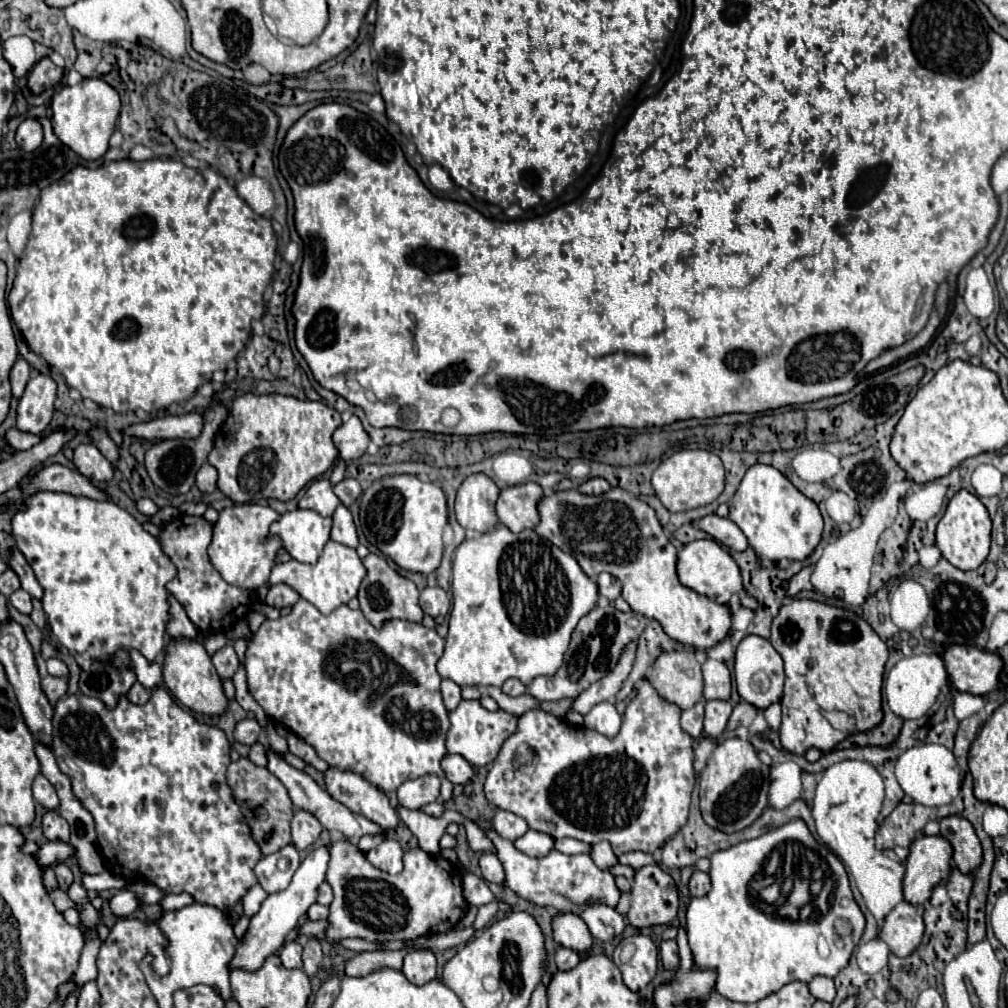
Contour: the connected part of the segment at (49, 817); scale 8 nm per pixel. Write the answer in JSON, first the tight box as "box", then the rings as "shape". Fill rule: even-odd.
{"box":[43,811,69,841],"shape":[[[47,811],[43,817],[43,833],[49,841],[69,841],[69,823],[57,811]]]}

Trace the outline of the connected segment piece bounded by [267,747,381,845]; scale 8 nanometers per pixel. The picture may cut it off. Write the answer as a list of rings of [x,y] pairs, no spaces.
[[[267,747],[267,769],[287,787],[289,797],[291,797],[291,801],[293,801],[293,805],[295,805],[297,809],[305,809],[305,811],[313,813],[313,815],[321,821],[321,825],[323,825],[325,829],[329,829],[329,831],[333,831],[333,829],[341,831],[353,845],[357,845],[363,835],[381,833],[381,829],[379,829],[375,823],[367,821],[363,815],[357,815],[357,813],[349,811],[345,805],[341,805],[339,801],[335,801],[335,799],[333,799],[323,787],[319,787],[305,771],[299,771],[299,769],[295,769],[295,767],[291,767],[283,757],[279,757],[279,755],[277,755],[273,749],[269,749],[269,747]]]

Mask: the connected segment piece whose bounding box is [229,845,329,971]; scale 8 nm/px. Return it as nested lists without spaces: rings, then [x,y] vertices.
[[[329,845],[325,847],[317,847],[313,851],[309,851],[309,855],[301,861],[299,869],[295,871],[291,883],[287,889],[283,891],[277,891],[277,893],[271,893],[259,913],[255,917],[251,917],[251,923],[249,923],[249,929],[247,929],[247,935],[243,937],[243,941],[239,943],[237,947],[237,953],[235,953],[235,959],[231,961],[231,969],[235,967],[241,967],[241,969],[247,969],[247,971],[255,971],[263,965],[263,961],[273,955],[285,941],[285,935],[297,927],[297,921],[301,915],[307,913],[307,909],[315,903],[315,897],[317,897],[317,889],[319,885],[325,881],[325,871],[327,871],[327,863],[329,863]]]

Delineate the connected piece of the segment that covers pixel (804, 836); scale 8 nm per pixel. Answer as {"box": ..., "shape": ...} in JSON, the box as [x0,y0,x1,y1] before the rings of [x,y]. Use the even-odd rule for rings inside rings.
{"box":[687,819,865,1003],"shape":[[[793,819],[757,839],[717,851],[711,857],[709,877],[711,891],[705,897],[693,897],[691,905],[687,907],[687,937],[695,967],[717,969],[719,975],[715,991],[731,1001],[755,1003],[791,981],[809,983],[817,975],[835,977],[847,967],[851,953],[865,931],[865,915],[853,899],[843,863],[825,845],[813,839],[803,819]],[[787,841],[797,841],[815,851],[831,869],[831,877],[835,881],[833,903],[819,921],[783,919],[773,911],[773,907],[763,903],[759,895],[761,889],[755,889],[755,879],[761,879],[767,859],[781,843]],[[835,919],[845,919],[851,933],[843,937],[837,935]]]}

